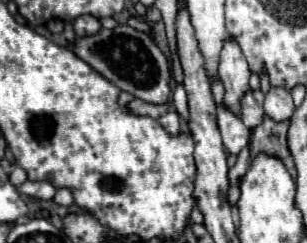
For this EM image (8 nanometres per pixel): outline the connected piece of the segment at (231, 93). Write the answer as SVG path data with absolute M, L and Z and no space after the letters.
M227 37L223 43L217 75L225 85L223 105L231 113L239 115L239 97L243 97L243 93L249 89L251 71L239 43L233 37Z

